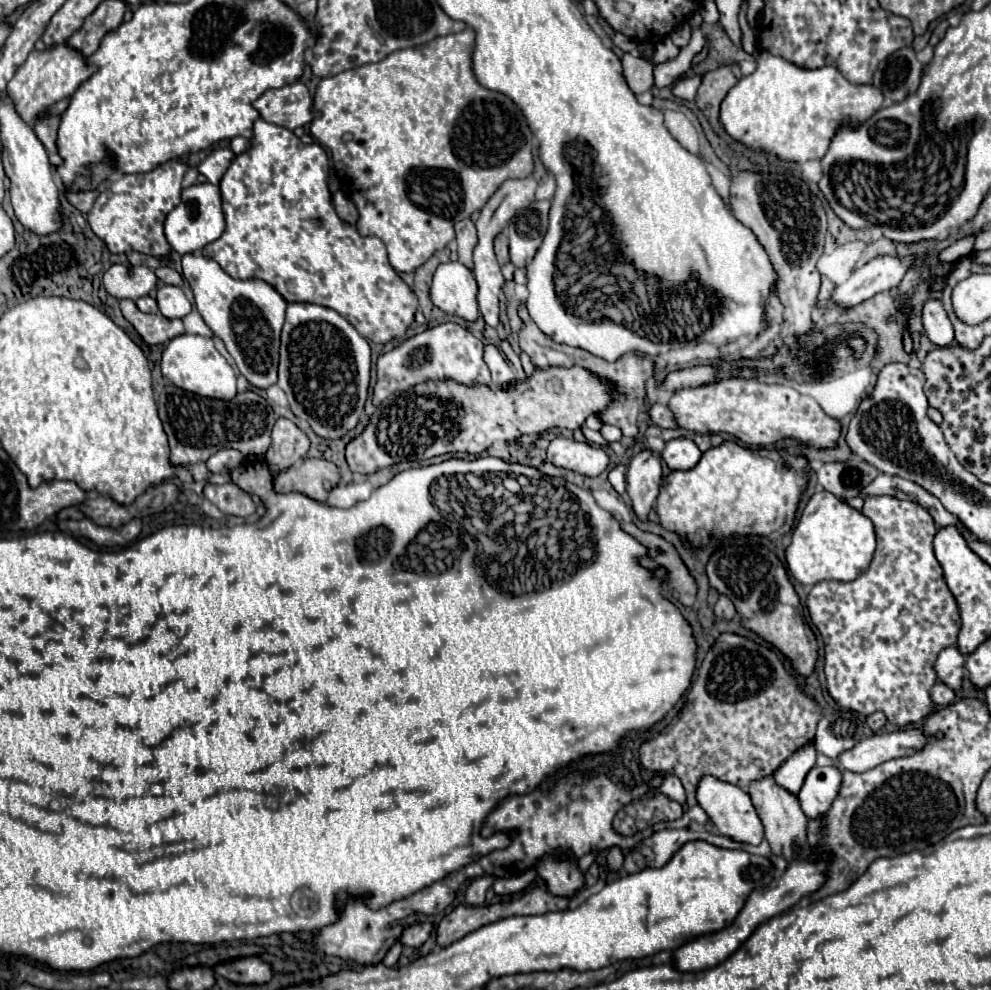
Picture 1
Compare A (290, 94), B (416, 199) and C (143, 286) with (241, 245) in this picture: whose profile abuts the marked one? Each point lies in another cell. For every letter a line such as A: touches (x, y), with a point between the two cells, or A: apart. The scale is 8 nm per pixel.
A: touches (275, 124)
B: touches (383, 244)
C: apart

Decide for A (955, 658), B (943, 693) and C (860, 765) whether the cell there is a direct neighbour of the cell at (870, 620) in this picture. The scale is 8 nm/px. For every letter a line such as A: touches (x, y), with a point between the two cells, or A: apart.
A: touches (936, 660)
B: touches (930, 694)
C: touches (911, 725)

